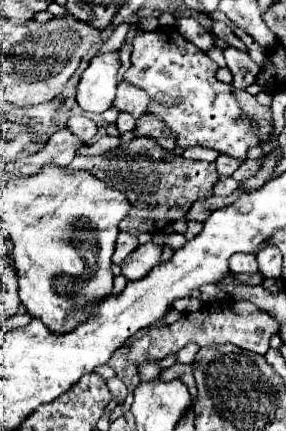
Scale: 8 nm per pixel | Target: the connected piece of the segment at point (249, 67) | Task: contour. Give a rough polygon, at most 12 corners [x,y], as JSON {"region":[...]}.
{"region":[[234,46],[224,48],[236,88],[246,88],[258,64]]}

